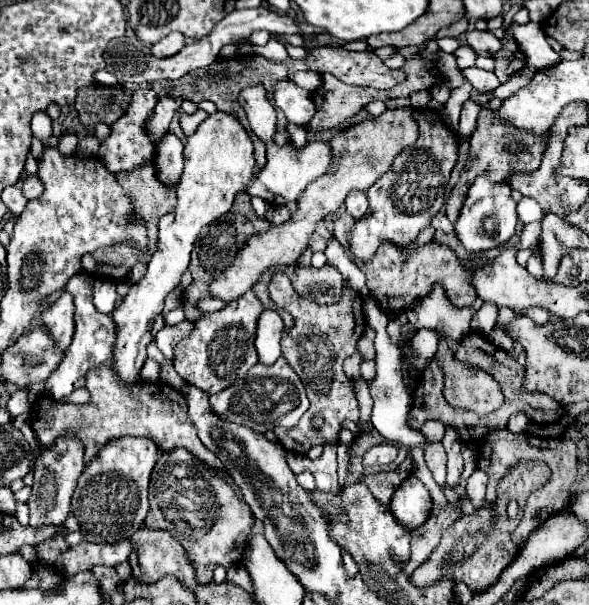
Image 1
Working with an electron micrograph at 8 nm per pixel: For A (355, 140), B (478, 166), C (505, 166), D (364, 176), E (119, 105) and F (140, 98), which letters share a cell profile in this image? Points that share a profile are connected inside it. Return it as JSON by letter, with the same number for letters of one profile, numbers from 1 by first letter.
{"A":1,"B":2,"C":2,"D":1,"E":3,"F":4}

